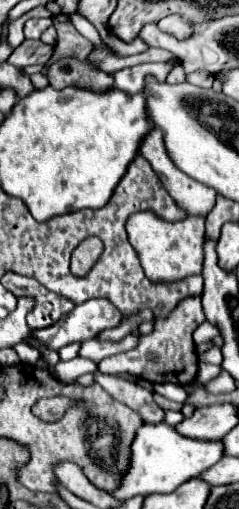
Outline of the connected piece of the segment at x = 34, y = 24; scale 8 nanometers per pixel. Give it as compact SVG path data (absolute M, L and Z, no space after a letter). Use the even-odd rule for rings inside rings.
M30 19L26 23L26 29L24 29L24 35L26 39L40 39L40 35L52 25L52 19Z

